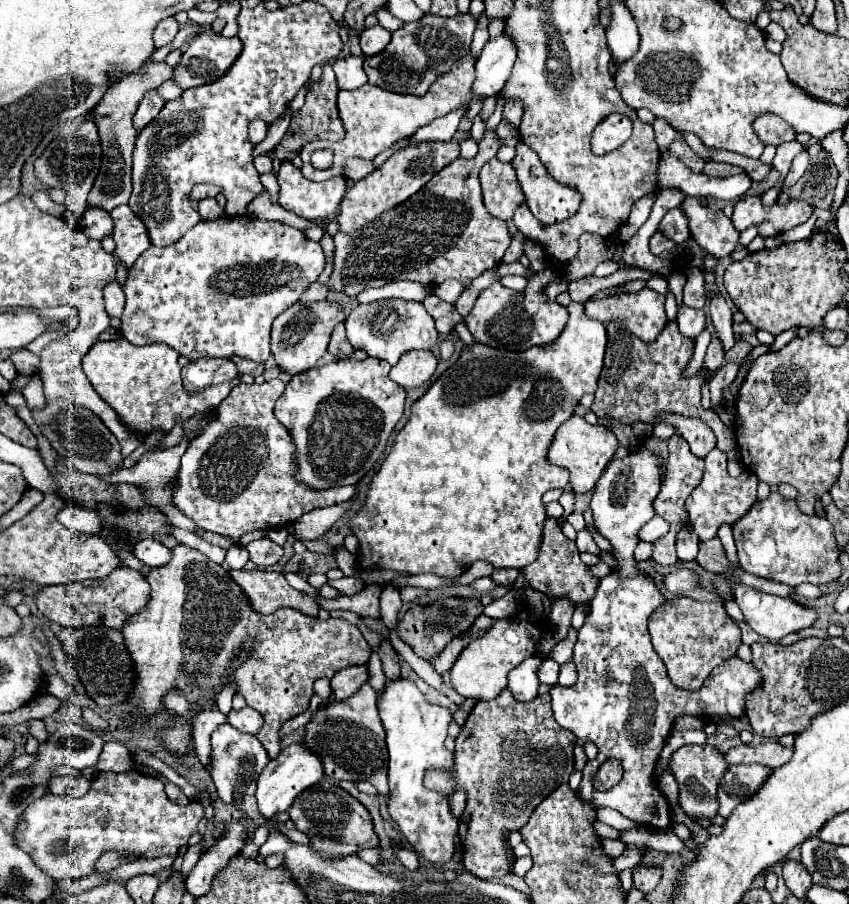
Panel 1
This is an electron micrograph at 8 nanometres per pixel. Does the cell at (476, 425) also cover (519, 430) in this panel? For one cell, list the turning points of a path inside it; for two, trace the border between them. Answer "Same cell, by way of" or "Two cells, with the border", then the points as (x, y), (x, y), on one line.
Same cell, by way of (512, 425)

